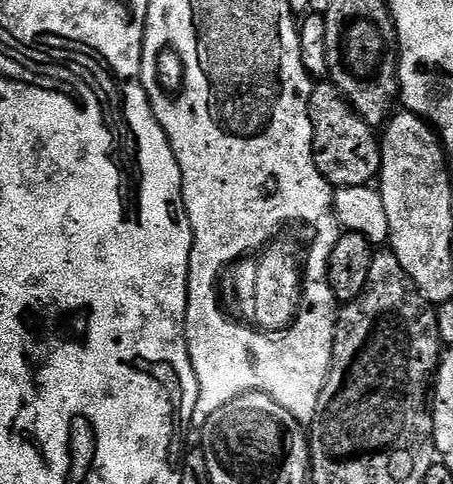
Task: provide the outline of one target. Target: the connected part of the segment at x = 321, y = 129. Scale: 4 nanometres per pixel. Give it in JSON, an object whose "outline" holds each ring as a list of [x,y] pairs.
{"outline":[[[332,83],[314,84],[313,94],[309,100],[309,114],[314,130],[316,130],[313,134],[313,158],[317,164],[317,170],[328,179],[329,184],[337,189],[359,187],[360,185],[372,186],[378,180],[381,172],[381,154],[374,151],[375,137],[369,134],[372,133],[371,126],[355,112],[344,95]]]}

